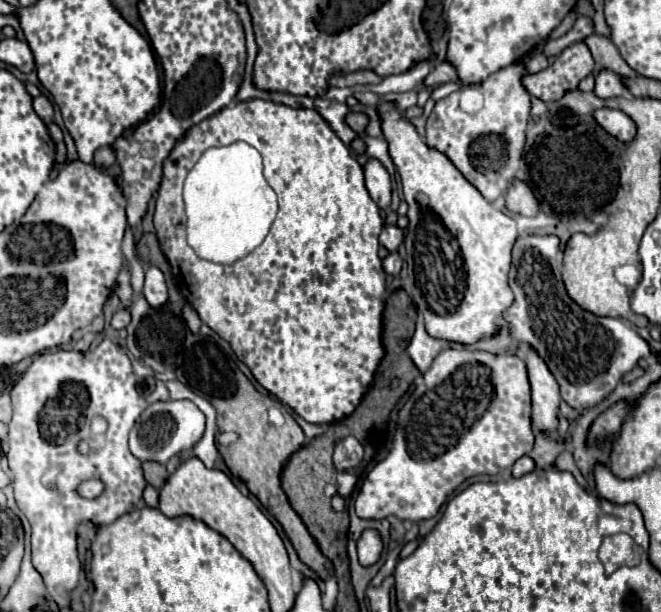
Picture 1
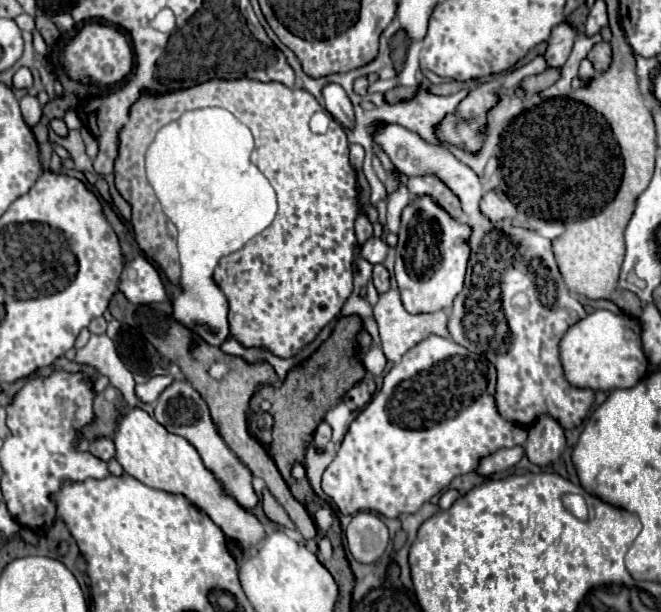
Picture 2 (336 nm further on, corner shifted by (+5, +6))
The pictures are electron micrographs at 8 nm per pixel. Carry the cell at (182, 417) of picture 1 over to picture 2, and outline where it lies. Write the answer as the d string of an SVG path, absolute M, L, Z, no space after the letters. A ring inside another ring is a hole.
M174 380L158 398L156 406L154 406L154 418L156 422L160 422L168 432L178 434L182 438L186 438L200 454L202 462L222 480L224 488L228 494L232 494L238 504L246 510L252 510L258 502L258 496L252 488L252 474L246 466L242 466L242 462L234 456L234 452L224 444L224 440L218 436L216 426L208 414L208 406L202 400L202 396L186 382L186 380Z

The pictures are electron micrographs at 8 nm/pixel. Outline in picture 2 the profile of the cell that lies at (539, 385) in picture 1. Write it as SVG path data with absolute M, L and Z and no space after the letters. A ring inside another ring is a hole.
M540 414L528 432L526 456L530 458L530 462L538 466L556 462L564 446L566 446L566 438L562 426L552 416Z

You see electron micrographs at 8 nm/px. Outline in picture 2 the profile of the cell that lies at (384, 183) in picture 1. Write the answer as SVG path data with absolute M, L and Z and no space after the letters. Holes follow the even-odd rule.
M328 84L328 86L322 88L322 96L326 100L326 112L344 130L352 130L352 126L354 126L354 110L352 110L352 102L348 102L346 92L338 84Z

